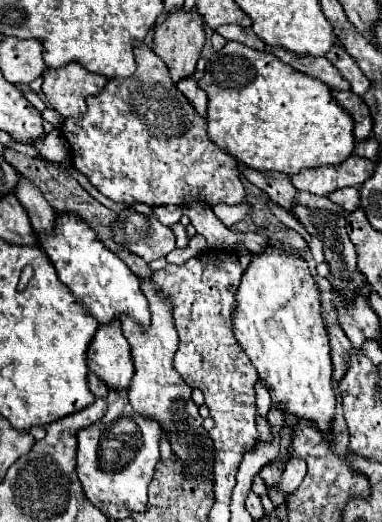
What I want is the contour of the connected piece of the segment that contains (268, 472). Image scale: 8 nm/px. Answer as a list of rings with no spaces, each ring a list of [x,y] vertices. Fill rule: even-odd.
[[[275,460],[269,462],[259,474],[261,474],[261,478],[265,480],[267,486],[275,486],[275,484],[279,482],[279,478],[281,478],[281,470],[277,468],[277,462],[275,462]]]

